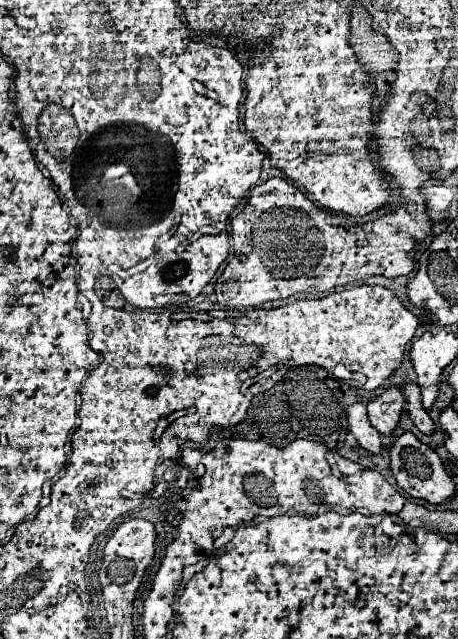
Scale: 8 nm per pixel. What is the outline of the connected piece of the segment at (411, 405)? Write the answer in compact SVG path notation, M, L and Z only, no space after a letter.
M415 383L407 385L407 387L405 387L405 395L407 395L407 411L409 411L411 421L415 423L415 427L417 427L421 433L431 435L431 433L435 431L435 423L431 421L429 413L423 409L419 385L415 385Z

